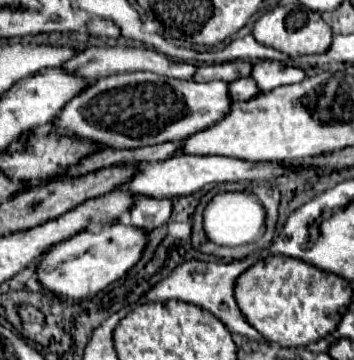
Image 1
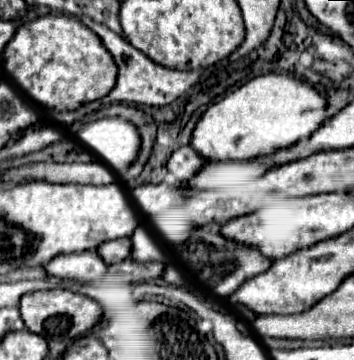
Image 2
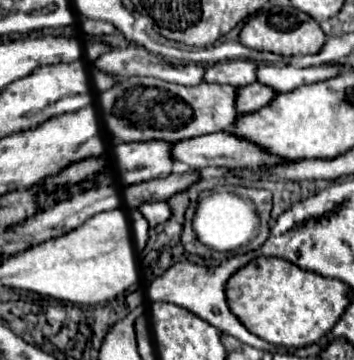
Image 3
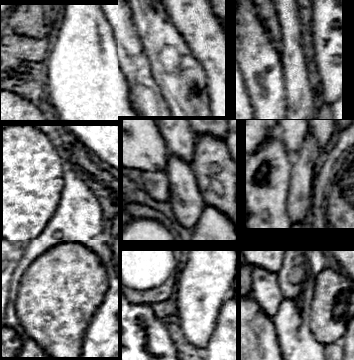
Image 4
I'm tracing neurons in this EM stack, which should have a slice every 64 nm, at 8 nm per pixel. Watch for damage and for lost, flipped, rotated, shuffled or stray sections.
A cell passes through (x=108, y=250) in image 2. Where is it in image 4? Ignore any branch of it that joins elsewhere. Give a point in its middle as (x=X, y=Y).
(x=265, y=291)

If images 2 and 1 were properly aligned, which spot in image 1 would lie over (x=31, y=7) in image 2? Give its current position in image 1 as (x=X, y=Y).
(x=324, y=351)

